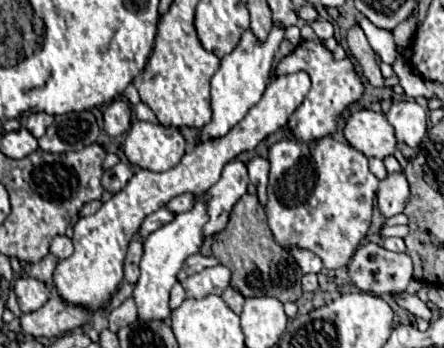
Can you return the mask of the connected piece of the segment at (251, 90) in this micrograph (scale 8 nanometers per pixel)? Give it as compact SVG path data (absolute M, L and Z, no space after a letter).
M276 25L272 27L266 43L258 43L252 31L248 29L242 35L238 47L222 59L218 73L212 77L212 121L200 127L198 141L210 141L210 139L224 137L260 101L266 89L266 83L268 83L274 53L278 51L278 45L282 39L284 39L284 29Z

